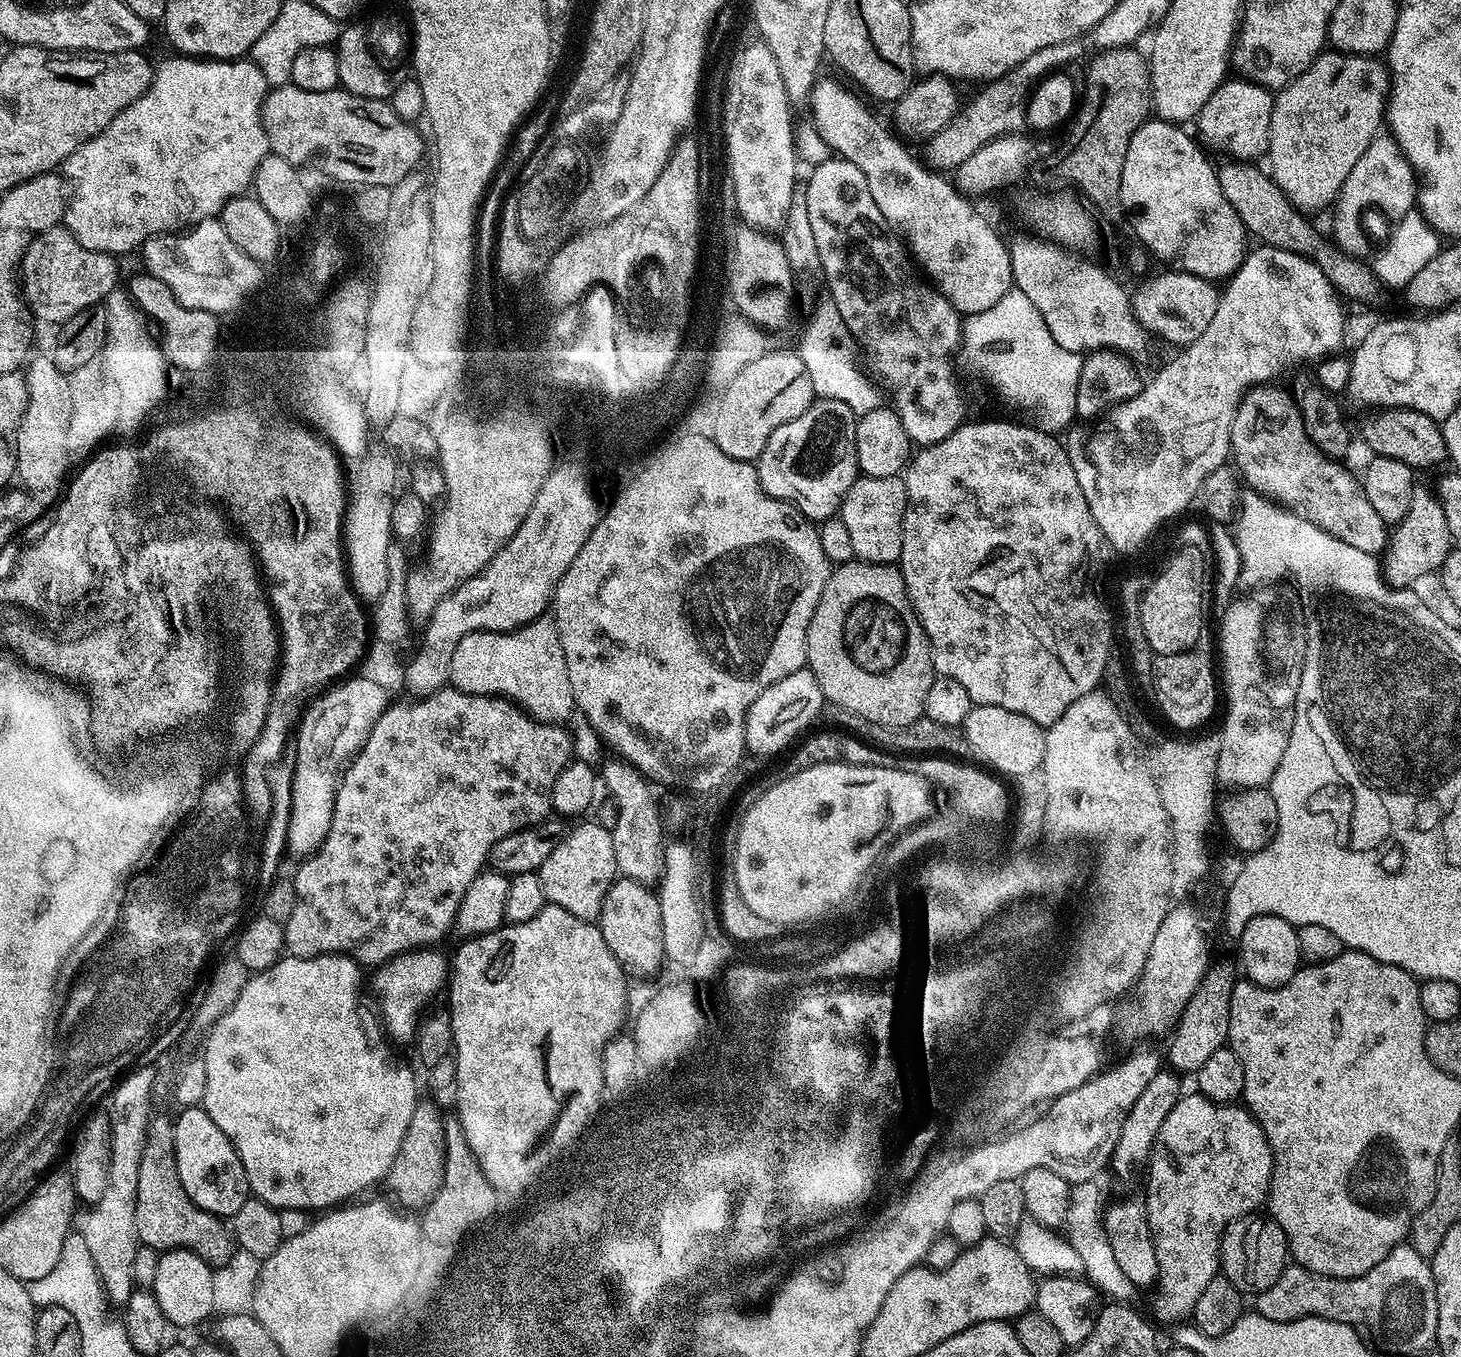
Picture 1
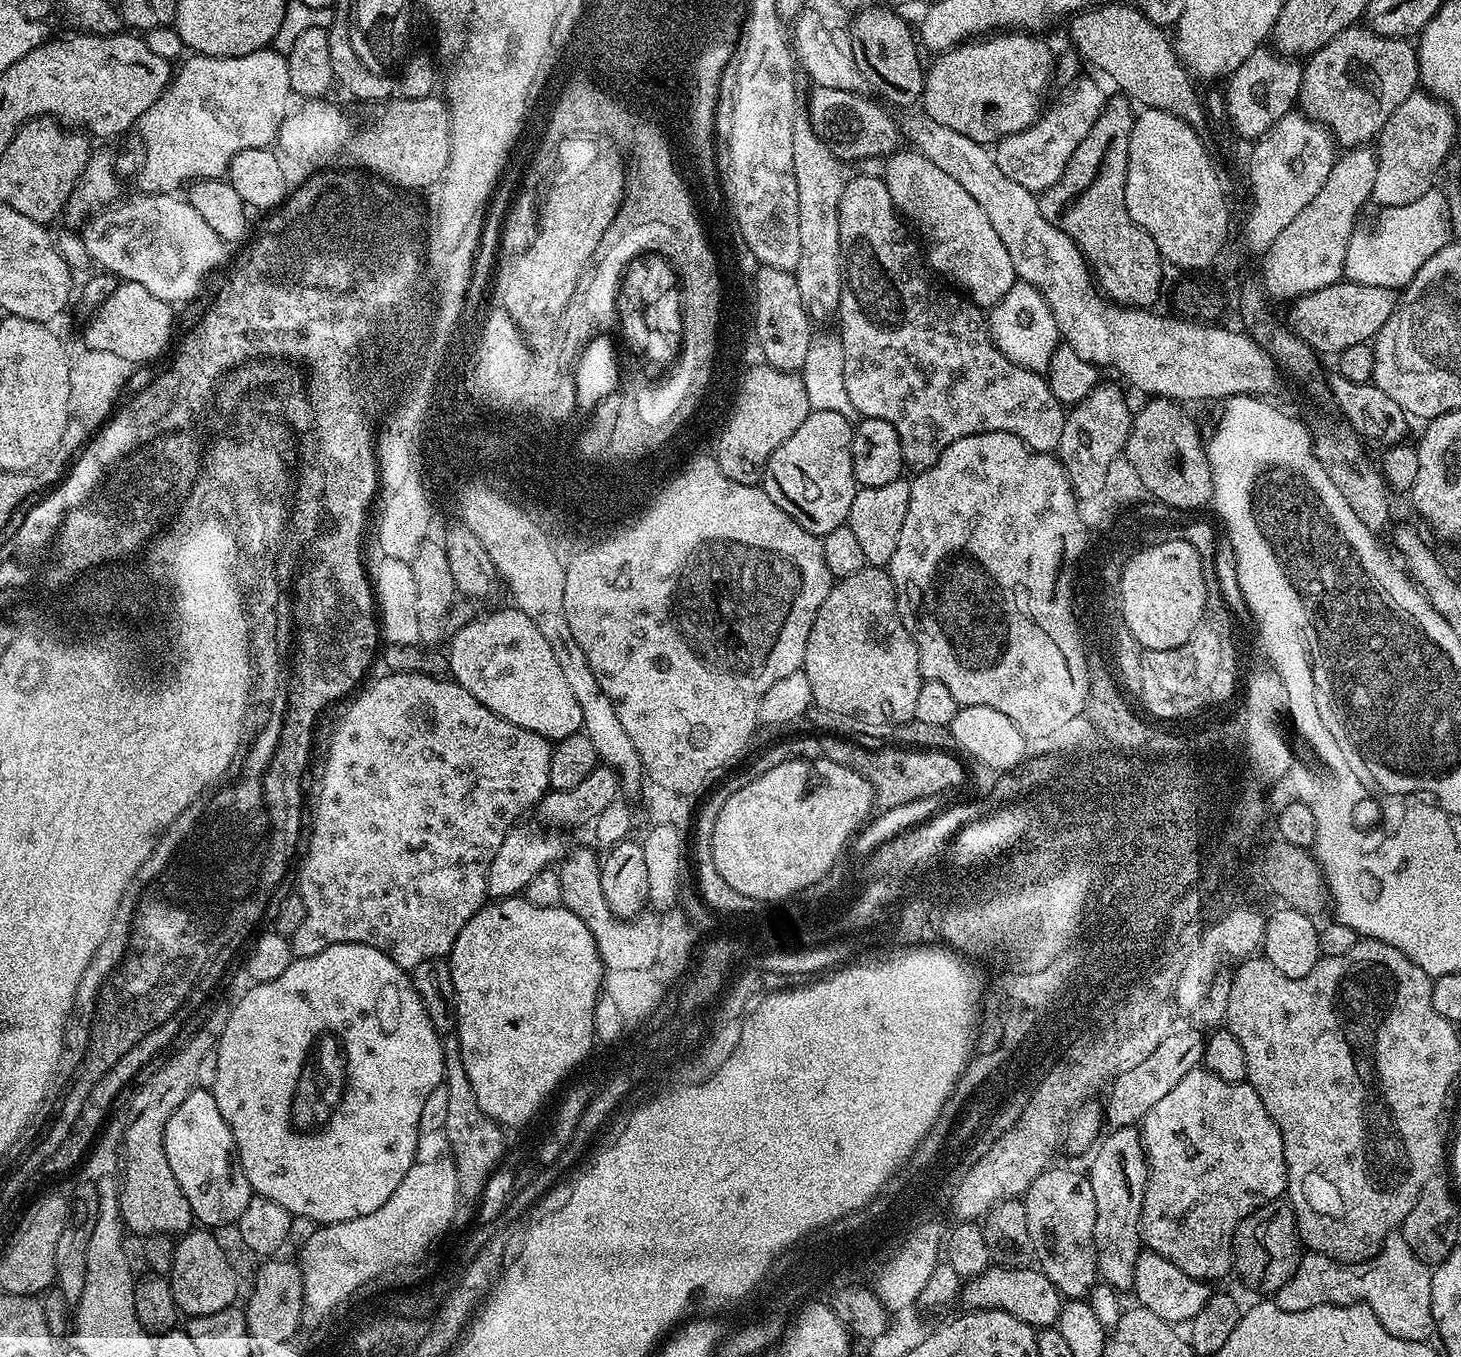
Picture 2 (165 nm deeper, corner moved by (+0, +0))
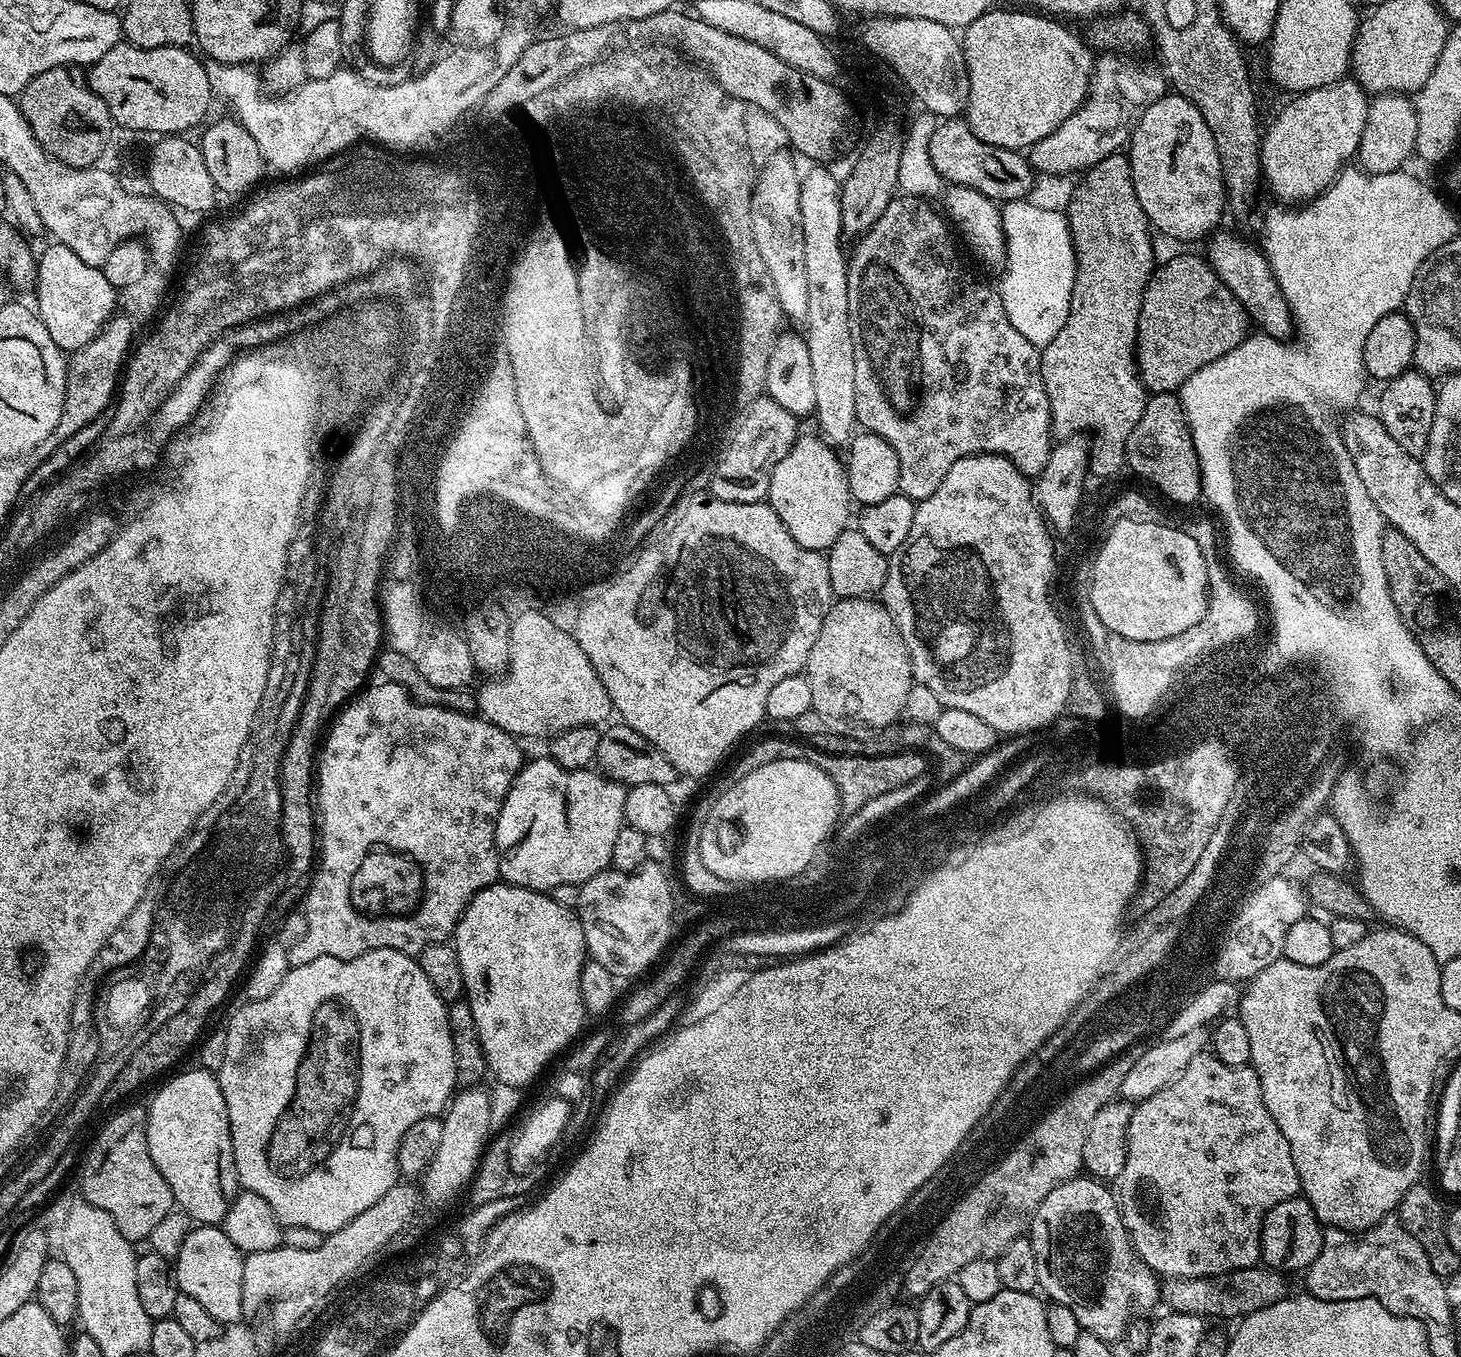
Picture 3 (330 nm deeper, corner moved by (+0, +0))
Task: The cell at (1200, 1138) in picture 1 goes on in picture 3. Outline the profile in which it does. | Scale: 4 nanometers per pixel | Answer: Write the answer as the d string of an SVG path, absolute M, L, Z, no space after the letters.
M1203 1050L1170 1086L1132 1109L1126 1137L1126 1166L1118 1181L1118 1203L1124 1229L1136 1255L1160 1278L1217 1276L1261 1263L1262 1222L1278 1202L1300 1192L1290 1142L1266 1110L1262 1086L1252 1067L1226 1066Z

